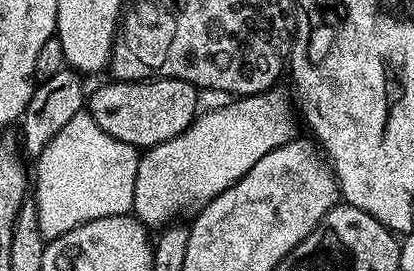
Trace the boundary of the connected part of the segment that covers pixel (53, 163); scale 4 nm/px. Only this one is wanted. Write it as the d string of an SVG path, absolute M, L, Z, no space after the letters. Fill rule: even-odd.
M86 110L79 111L77 117L45 145L45 149L37 156L39 163L39 180L33 183L33 202L39 211L41 233L50 241L69 233L69 229L77 229L77 225L85 225L89 221L97 221L110 215L125 215L134 208L133 189L137 189L137 165L140 152L125 141L117 141L117 137L109 137L97 121Z

